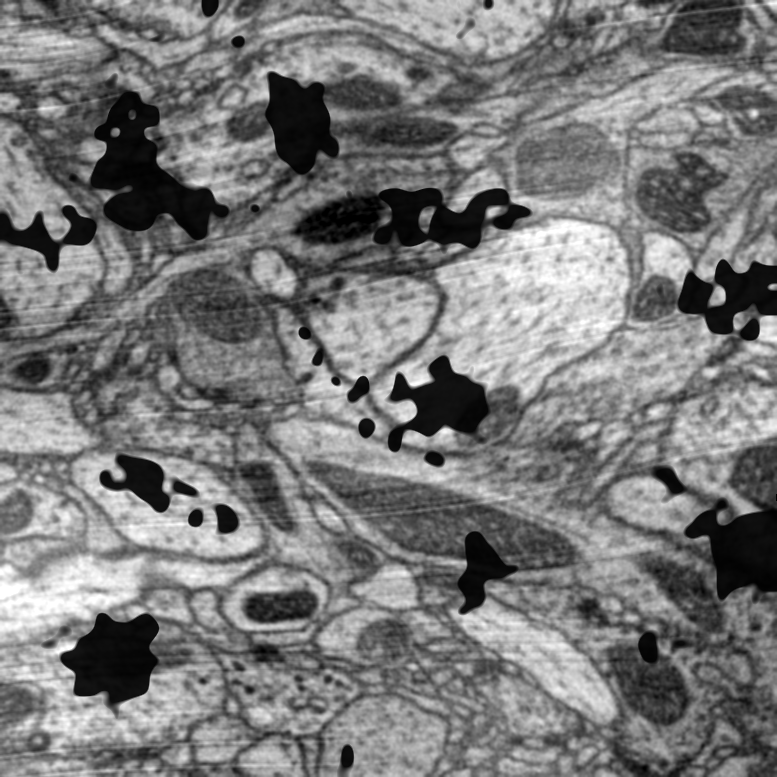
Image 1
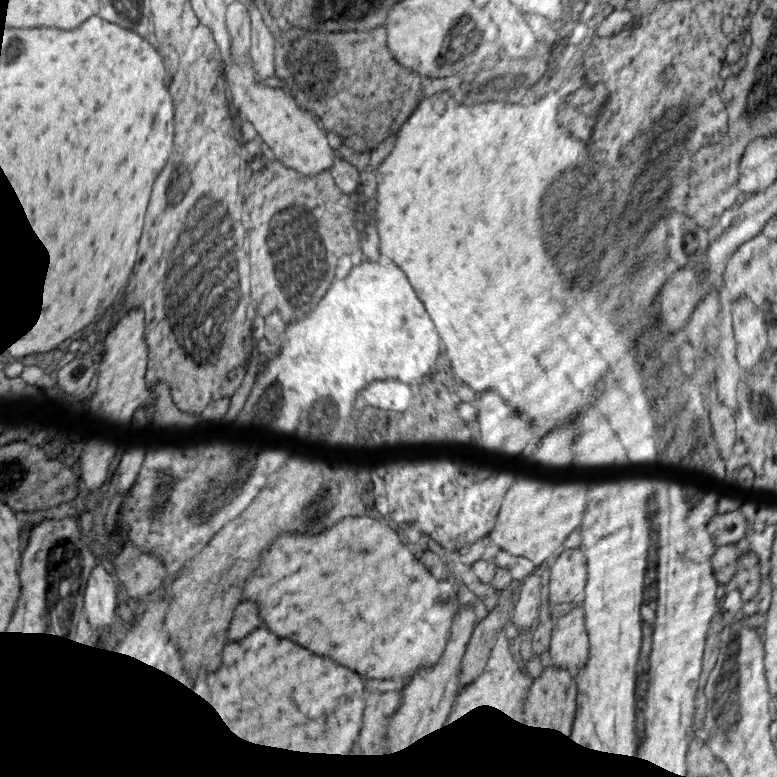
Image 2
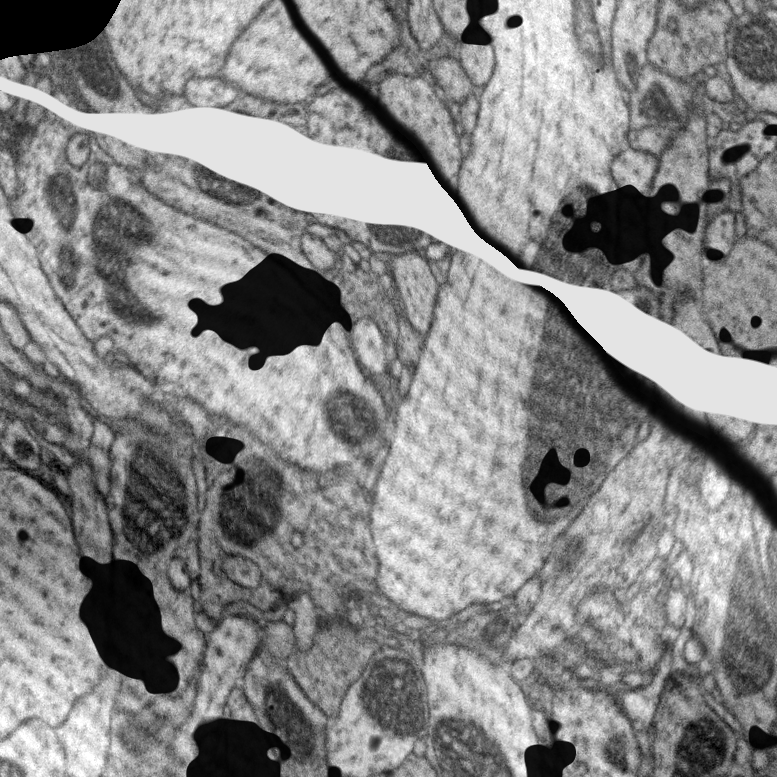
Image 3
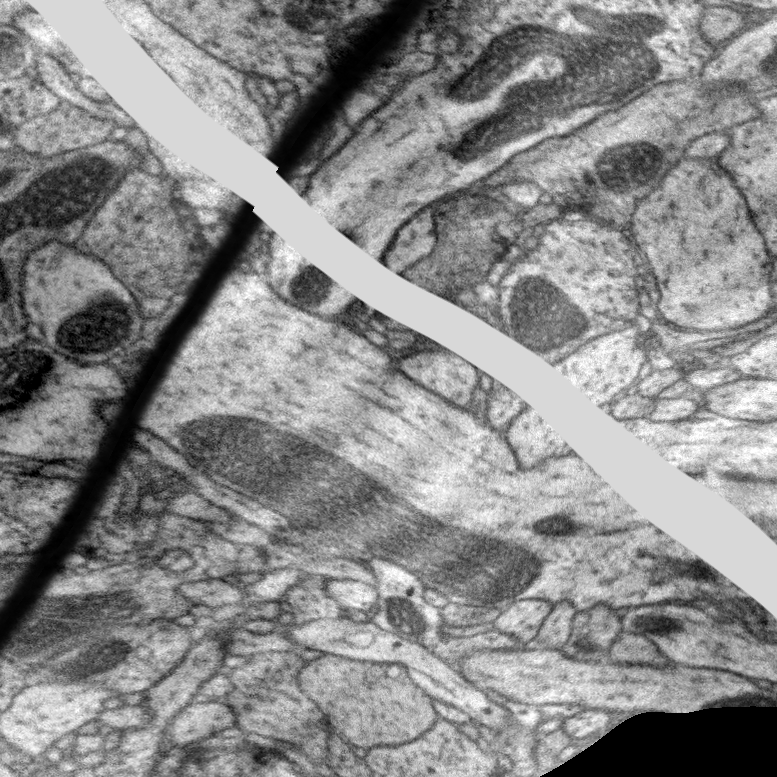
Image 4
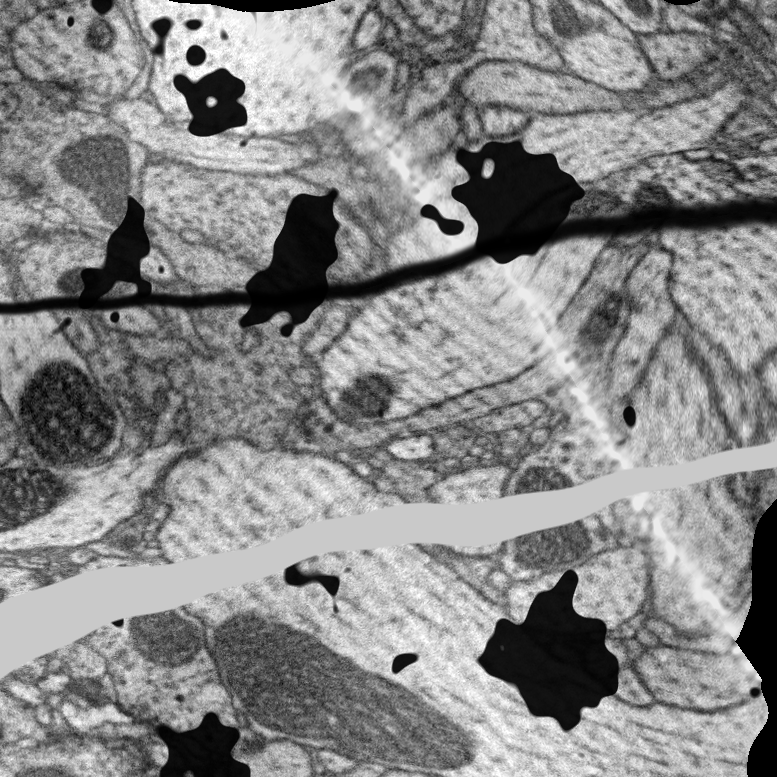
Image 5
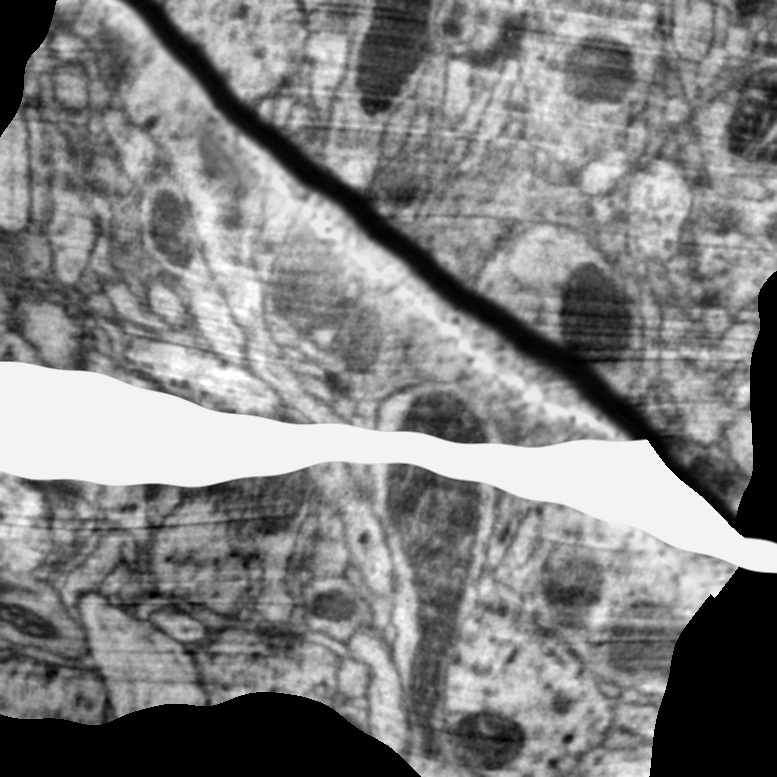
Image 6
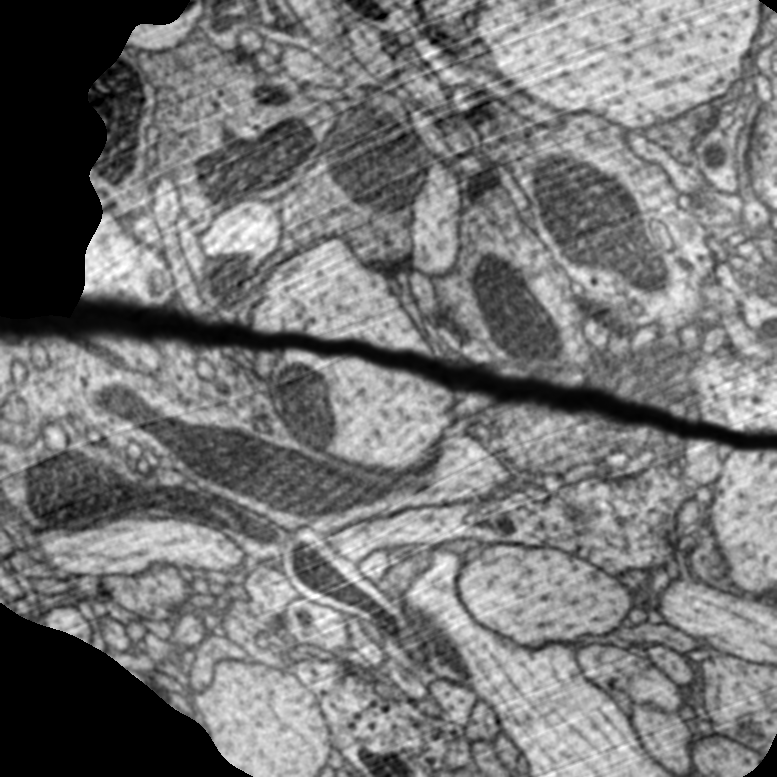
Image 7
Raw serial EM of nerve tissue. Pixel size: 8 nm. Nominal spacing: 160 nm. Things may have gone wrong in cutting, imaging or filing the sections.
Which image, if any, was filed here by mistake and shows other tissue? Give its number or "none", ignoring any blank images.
6

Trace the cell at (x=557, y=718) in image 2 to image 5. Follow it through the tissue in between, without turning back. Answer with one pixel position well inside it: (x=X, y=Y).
(x=687, y=681)

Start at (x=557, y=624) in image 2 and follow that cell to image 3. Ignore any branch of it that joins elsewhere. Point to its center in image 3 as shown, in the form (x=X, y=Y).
(x=478, y=61)

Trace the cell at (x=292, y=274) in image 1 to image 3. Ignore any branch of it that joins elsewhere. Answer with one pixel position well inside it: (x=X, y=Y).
(x=369, y=343)

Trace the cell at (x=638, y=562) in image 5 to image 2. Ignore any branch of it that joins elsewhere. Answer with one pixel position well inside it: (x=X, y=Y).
(x=546, y=503)

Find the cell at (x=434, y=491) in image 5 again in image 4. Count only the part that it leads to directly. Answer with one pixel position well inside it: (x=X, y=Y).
(x=453, y=378)

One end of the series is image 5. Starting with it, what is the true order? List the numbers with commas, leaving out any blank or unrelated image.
5, 3, 4, 2, 7, 1

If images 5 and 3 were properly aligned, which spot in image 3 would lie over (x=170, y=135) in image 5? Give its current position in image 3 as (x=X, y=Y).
(x=102, y=676)

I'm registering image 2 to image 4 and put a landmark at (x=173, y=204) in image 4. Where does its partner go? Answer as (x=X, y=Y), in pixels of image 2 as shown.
(x=321, y=101)

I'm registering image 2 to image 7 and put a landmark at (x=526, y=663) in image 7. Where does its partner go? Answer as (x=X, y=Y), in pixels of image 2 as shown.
(x=638, y=521)

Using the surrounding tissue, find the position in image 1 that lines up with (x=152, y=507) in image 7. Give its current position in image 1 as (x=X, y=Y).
(x=576, y=631)

